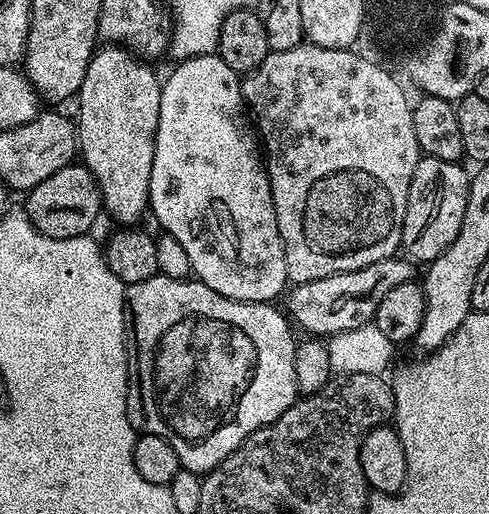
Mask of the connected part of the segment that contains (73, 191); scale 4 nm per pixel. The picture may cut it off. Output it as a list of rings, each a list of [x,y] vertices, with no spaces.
[[[70,163],[60,168],[59,171],[55,171],[47,179],[41,180],[35,188],[28,190],[26,197],[27,201],[23,203],[26,217],[32,222],[33,228],[50,238],[73,238],[88,234],[91,231],[89,230],[91,225],[98,213],[100,215],[103,207],[97,183],[90,175],[89,169],[81,163]]]

